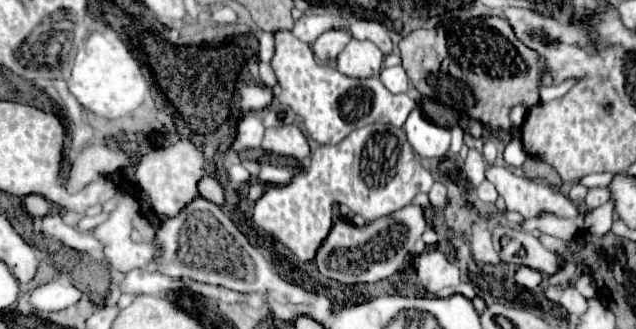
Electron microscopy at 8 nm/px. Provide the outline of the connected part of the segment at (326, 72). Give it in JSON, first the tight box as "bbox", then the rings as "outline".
{"bbox":[271,31,417,145],"outline":[[[291,31],[275,33],[275,55],[271,67],[281,85],[279,101],[305,119],[309,135],[321,145],[335,145],[345,139],[349,131],[371,123],[403,127],[409,113],[417,107],[415,99],[405,93],[395,95],[387,91],[379,79],[351,79],[341,75],[335,67],[317,63],[311,45],[299,41]]]}

